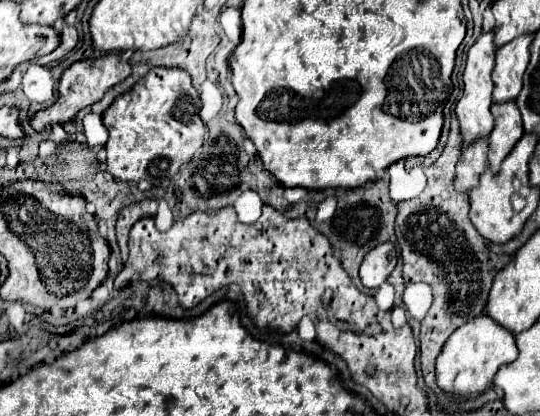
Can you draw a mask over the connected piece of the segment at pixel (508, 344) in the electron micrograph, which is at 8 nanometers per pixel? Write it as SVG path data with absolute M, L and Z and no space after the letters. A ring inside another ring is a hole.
M481 313L479 317L473 317L461 325L461 329L455 329L443 345L443 351L437 357L437 383L445 391L451 391L459 397L479 395L493 383L499 367L511 363L517 355L519 349L515 345L515 335L501 327L493 317Z

